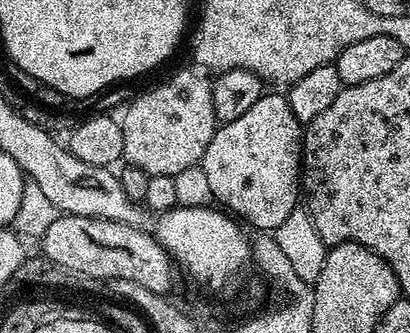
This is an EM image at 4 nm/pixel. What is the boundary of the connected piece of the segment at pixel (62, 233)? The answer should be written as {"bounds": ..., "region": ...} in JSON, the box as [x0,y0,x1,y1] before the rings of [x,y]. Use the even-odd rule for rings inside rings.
{"bounds":[42,214,174,294],"region":[[[61,214],[42,237],[42,253],[52,262],[58,262],[69,270],[76,270],[90,278],[109,282],[126,278],[146,286],[146,290],[164,294],[172,284],[174,261],[151,231],[135,224],[123,224],[101,216],[70,216]]]}

